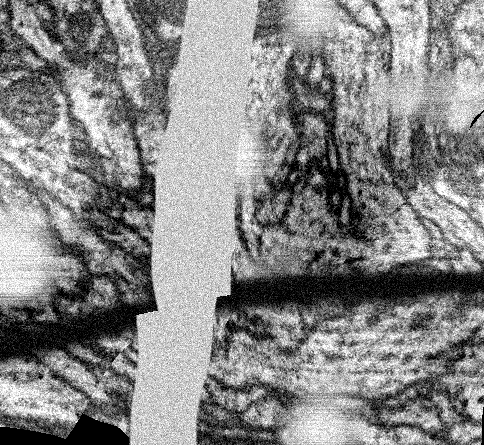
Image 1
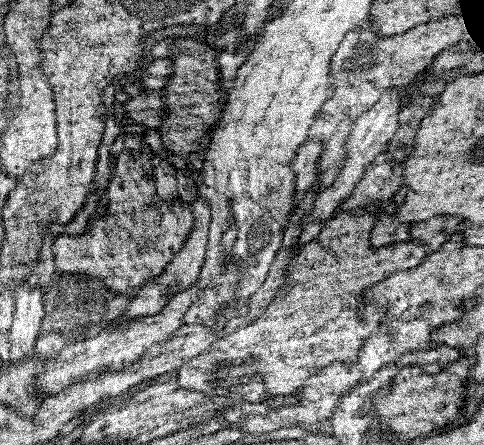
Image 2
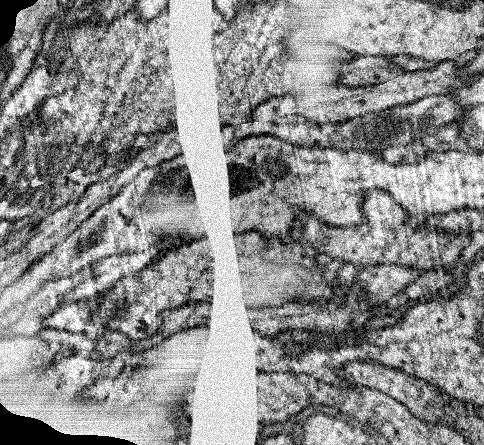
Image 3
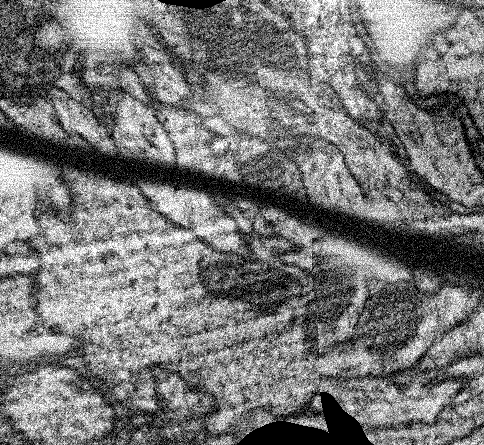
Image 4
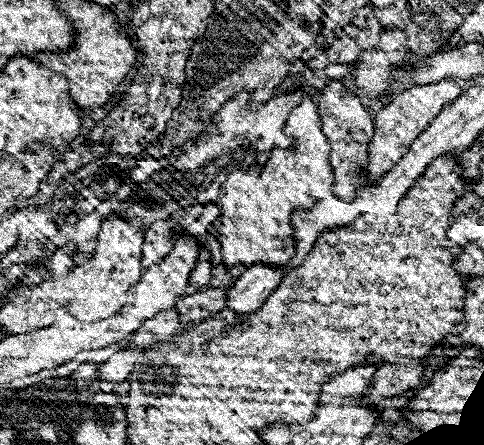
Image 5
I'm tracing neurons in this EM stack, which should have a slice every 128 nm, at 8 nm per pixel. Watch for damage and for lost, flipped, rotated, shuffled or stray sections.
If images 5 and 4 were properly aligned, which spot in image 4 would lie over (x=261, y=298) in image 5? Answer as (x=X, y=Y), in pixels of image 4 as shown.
(x=235, y=262)

